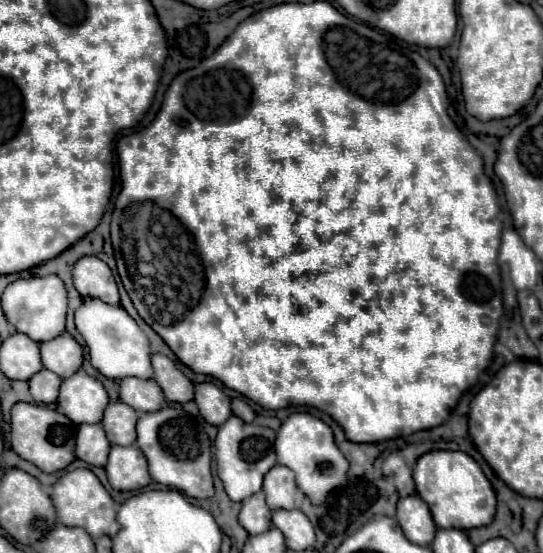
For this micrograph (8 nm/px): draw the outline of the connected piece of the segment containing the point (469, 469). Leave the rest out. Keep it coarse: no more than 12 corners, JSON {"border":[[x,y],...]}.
{"border":[[463,451],[413,467],[439,529],[485,527],[495,491]]}

